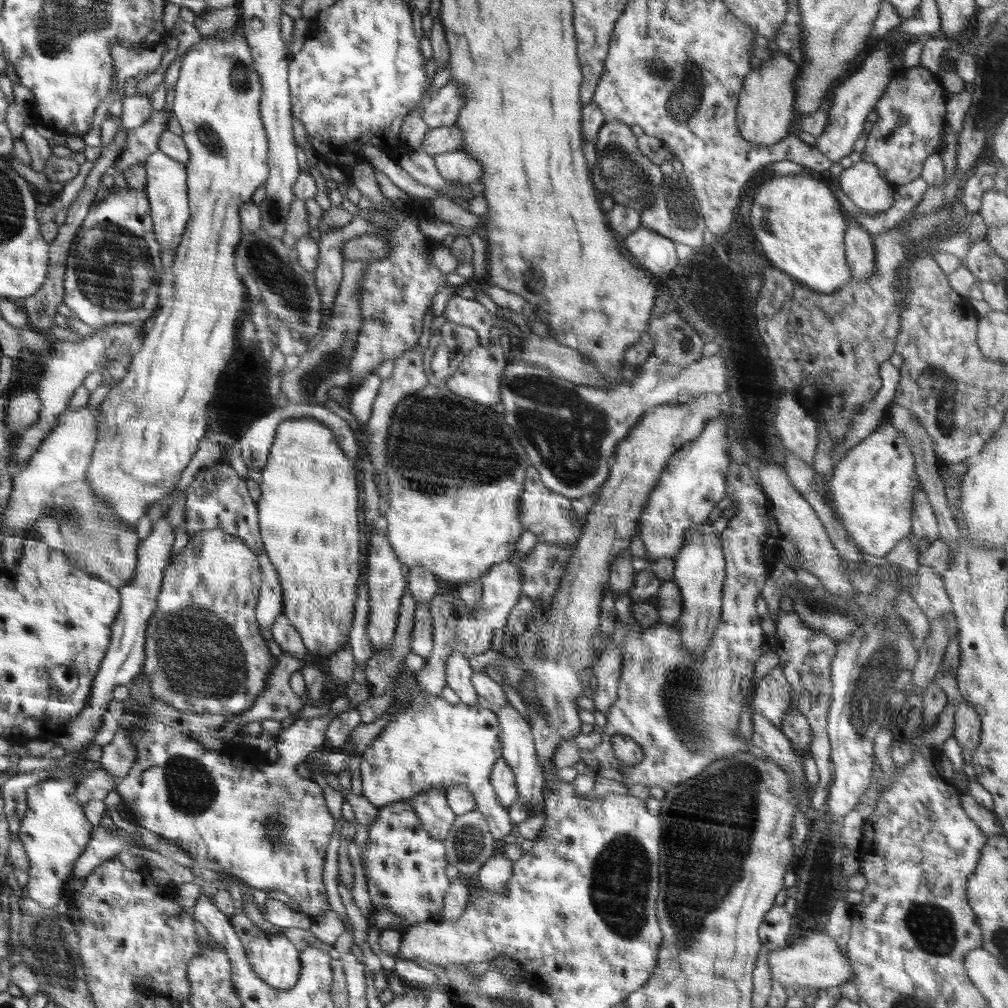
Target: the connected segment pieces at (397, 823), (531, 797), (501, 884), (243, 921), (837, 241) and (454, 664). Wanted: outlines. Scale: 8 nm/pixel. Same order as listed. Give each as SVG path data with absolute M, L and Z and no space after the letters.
M407 798L382 806L376 822L366 829L368 844L362 850L361 858L368 894L374 904L373 913L382 908L391 910L401 918L391 928L402 933L420 923L442 923L438 913L443 907L446 890L451 886L445 873L448 864L443 842L435 840L424 830Z
M510 703L496 709L494 714L498 716L498 724L500 724L500 740L502 740L503 746L502 757L506 759L510 768L514 771L517 795L520 796L526 807L532 808L531 816L538 815L543 812L543 807L540 804L542 804L542 789L544 788L545 778L542 768L540 768L540 762L538 762L536 748L534 748L530 724Z
M505 852L497 856L491 856L481 867L477 876L478 884L482 889L498 894L498 896L508 896L509 881L513 878L513 861L506 858Z
M241 909L231 918L231 925L242 941L248 963L252 965L254 973L262 981L273 988L282 990L290 990L297 984L301 970L301 959L304 955L283 934L283 931L271 934L260 929Z
M773 174L770 180L761 181L755 186L750 212L749 230L755 240L760 242L767 256L768 265L782 270L810 289L821 293L840 292L841 288L850 282L852 272L846 264L845 254L847 226L835 192L826 184L815 180L808 174L804 176Z
M454 652L448 656L444 672L446 685L458 694L460 703L478 703L479 694L472 686L472 673L472 667L464 654Z

